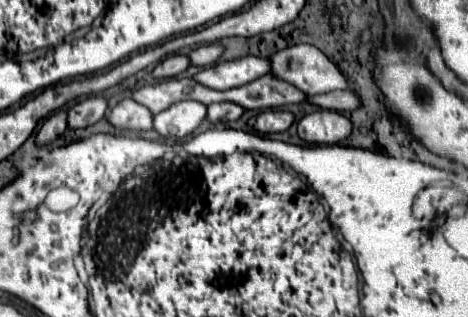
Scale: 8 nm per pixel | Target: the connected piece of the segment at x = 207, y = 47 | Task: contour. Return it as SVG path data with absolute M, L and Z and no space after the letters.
M203 44L195 50L189 52L189 58L191 58L191 64L193 66L209 66L213 62L217 62L225 52L225 46L221 44Z

